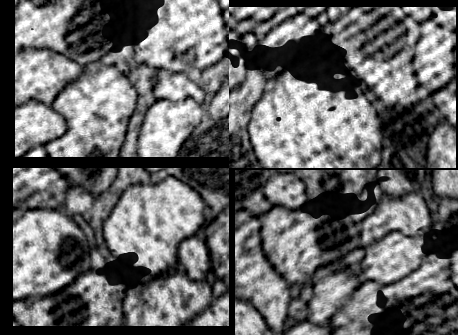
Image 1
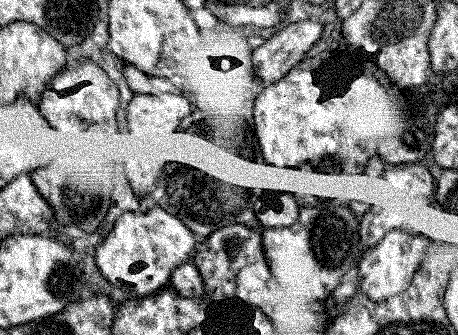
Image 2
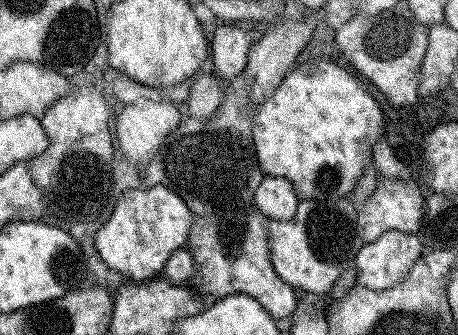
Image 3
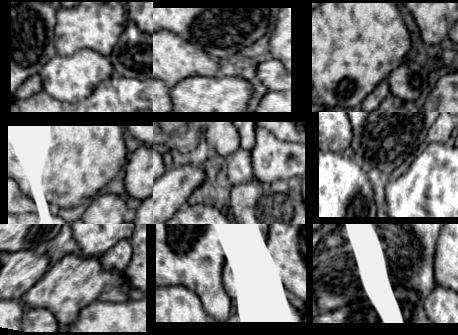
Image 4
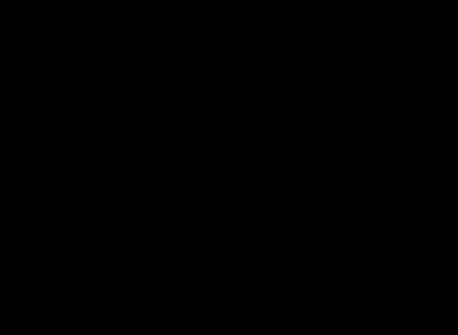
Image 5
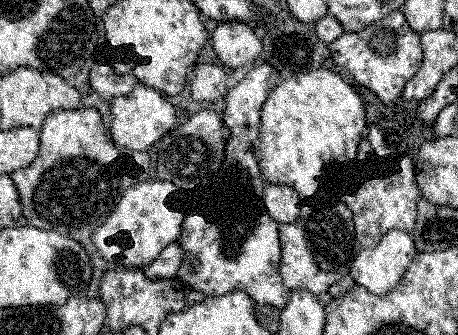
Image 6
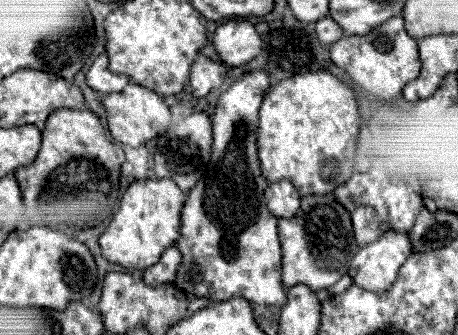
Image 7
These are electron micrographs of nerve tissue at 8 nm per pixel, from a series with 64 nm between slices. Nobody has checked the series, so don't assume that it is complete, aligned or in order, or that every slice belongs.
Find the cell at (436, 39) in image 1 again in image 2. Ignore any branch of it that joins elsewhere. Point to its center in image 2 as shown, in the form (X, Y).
(448, 43)

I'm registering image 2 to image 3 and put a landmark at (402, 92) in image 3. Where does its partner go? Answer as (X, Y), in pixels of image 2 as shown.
(408, 75)

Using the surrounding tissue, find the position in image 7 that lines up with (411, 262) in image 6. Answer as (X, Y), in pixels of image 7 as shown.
(409, 261)

